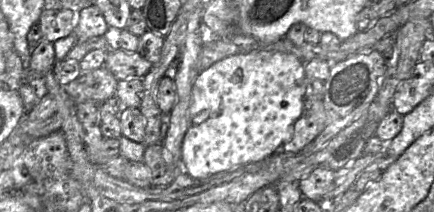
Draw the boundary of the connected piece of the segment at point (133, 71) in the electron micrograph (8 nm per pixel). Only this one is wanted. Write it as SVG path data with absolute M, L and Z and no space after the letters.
M110 49L104 63L113 76L119 80L143 78L154 64L142 57L137 51L126 52L121 49Z

